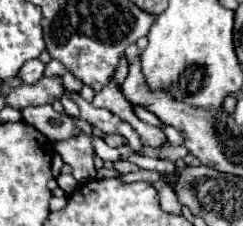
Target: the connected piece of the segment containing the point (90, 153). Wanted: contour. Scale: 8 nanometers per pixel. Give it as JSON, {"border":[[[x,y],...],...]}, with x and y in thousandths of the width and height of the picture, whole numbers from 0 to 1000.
{"border":[[[346,584],[280,611],[280,619],[255,619],[230,637],[222,655],[255,708],[272,726],[296,735],[296,779],[346,814],[362,796],[395,796],[395,743],[387,743],[387,637],[379,637],[379,611]]]}

